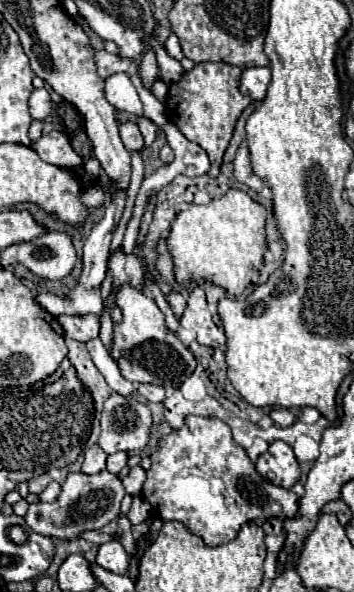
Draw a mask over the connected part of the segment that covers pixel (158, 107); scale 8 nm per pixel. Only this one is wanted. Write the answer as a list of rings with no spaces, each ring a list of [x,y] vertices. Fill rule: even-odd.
[[[134,74],[134,76],[130,76],[130,78],[132,78],[132,82],[134,82],[134,86],[136,86],[138,94],[140,94],[140,100],[142,100],[142,104],[144,104],[144,116],[146,116],[146,118],[150,118],[150,120],[154,120],[158,126],[166,124],[162,102],[160,102],[160,100],[156,100],[156,98],[154,98],[154,94],[152,94],[150,90],[144,90],[144,86],[142,86],[142,82],[138,80],[138,76],[136,76],[136,74]]]

